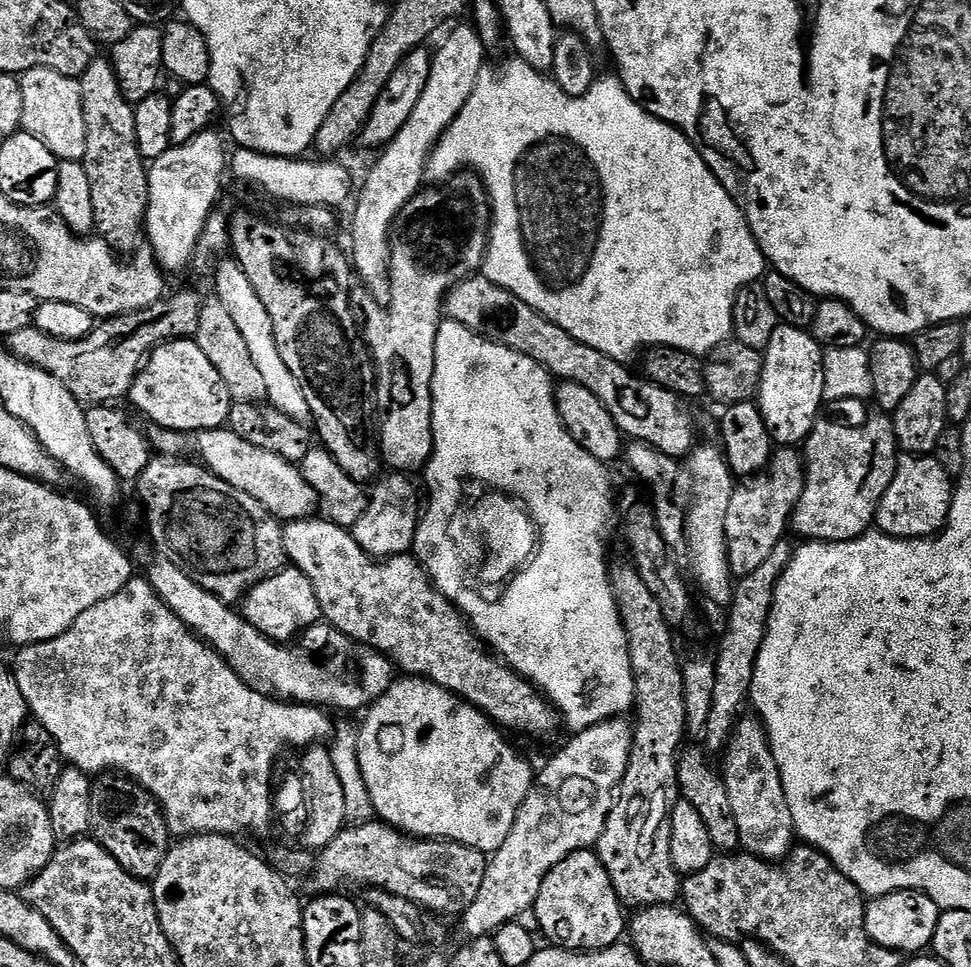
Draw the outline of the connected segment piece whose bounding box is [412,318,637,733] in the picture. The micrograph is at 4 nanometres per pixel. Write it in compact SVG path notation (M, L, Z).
M451 318L445 319L437 332L436 342L436 372L431 380L433 400L432 429L434 431L434 451L428 459L428 463L422 470L424 484L427 491L433 488L466 488L466 478L473 476L474 479L484 482L492 488L501 488L512 496L521 496L528 503L528 508L540 520L548 520L548 545L540 552L540 557L529 566L525 572L520 573L516 581L508 588L504 600L492 604L488 598L480 598L478 584L480 582L480 566L484 560L483 544L466 536L459 534L460 524L458 520L451 522L425 522L421 517L420 524L416 527L415 542L413 544L413 555L427 570L437 589L452 604L460 609L470 621L473 629L478 630L478 635L485 645L499 659L503 660L508 667L513 668L520 676L525 676L532 684L536 685L560 713L563 723L572 727L573 733L587 732L588 729L598 724L606 724L609 717L623 717L624 712L633 711L636 699L636 673L632 671L632 656L628 653L628 637L622 627L620 609L616 604L616 595L612 592L610 579L609 561L604 561L604 543L608 540L608 531L612 528L612 480L608 477L605 461L594 458L580 445L564 426L564 419L560 417L558 407L558 388L554 383L551 372L547 372L541 364L534 362L526 354L515 352L504 344L497 344L495 340L489 340L486 336L480 336L477 332L471 332L465 324Z

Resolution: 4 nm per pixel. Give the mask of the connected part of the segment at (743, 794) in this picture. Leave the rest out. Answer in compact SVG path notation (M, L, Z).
M756 718L743 720L739 721L740 729L732 740L732 757L726 769L730 806L734 808L734 817L737 818L741 845L761 860L780 862L797 843L796 822L764 724Z

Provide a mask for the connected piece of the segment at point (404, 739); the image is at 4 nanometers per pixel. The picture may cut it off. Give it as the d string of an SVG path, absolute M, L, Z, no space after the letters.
M400 679L393 683L391 690L385 696L378 698L372 705L367 713L367 716L369 715L368 729L365 730L364 736L362 732L358 740L360 773L364 778L365 787L373 800L374 807L376 807L376 816L383 823L391 824L393 828L398 828L401 832L407 832L409 836L426 840L453 840L455 844L465 844L479 852L495 854L510 838L512 828L516 825L516 815L520 813L520 808L526 802L534 783L534 768L532 772L527 758L510 741L504 740L505 733L488 717L487 712L480 711L475 705L469 704L464 697L435 684L433 680Z

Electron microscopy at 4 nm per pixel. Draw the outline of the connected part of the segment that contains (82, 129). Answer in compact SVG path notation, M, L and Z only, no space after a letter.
M32 68L19 77L24 95L23 127L44 141L61 161L83 161L88 155L88 126L80 80L49 68Z

